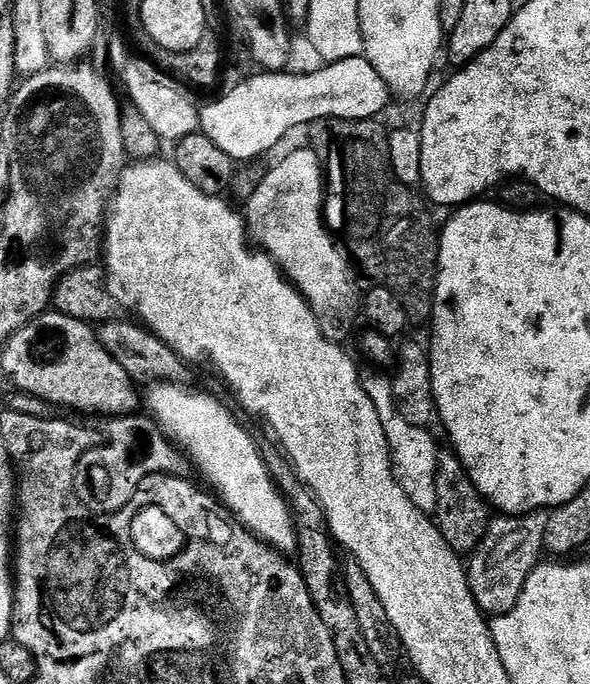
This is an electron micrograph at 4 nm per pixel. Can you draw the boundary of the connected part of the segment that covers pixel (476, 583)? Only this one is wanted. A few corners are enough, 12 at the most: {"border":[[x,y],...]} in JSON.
{"border":[[500,514],[469,559],[486,614],[516,607],[547,515]]}

